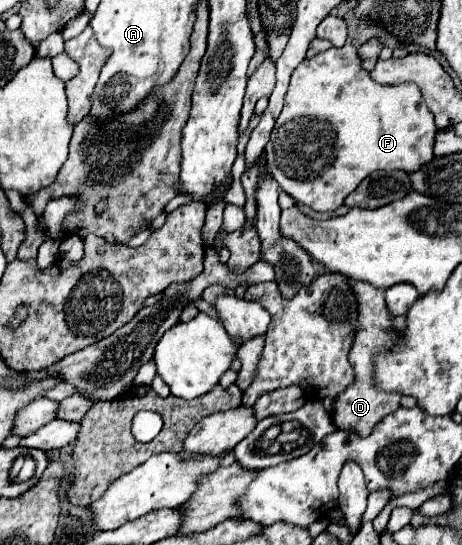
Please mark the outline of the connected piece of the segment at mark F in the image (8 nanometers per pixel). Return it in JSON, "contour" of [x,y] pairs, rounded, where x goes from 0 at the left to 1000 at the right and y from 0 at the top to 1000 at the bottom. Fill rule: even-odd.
{"contour":[[[749,79],[736,90],[714,86],[671,108],[658,108],[636,127],[615,200],[576,270],[580,310],[602,339],[645,372],[667,376],[680,387],[719,391],[805,314],[905,314],[918,299],[926,299],[926,292],[935,292],[944,244],[939,211],[926,204],[909,163],[896,152],[827,156],[805,149],[801,134],[784,123],[771,86]]]}

